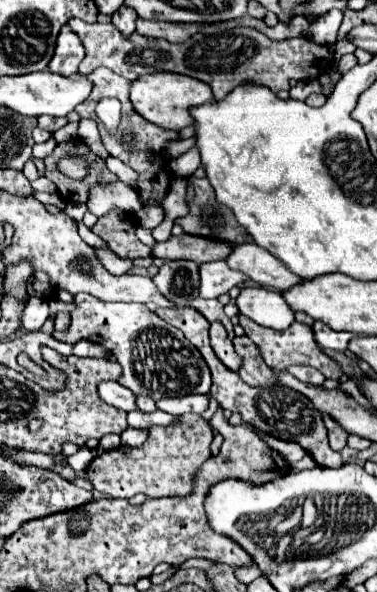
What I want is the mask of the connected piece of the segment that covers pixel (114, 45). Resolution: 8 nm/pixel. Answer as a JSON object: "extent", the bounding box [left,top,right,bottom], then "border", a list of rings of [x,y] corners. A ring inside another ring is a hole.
{"extent":[69,19,331,99],"border":[[[81,19],[69,21],[71,29],[79,35],[85,47],[85,59],[77,69],[79,75],[89,75],[99,67],[107,67],[113,73],[135,81],[149,73],[169,71],[179,75],[195,77],[213,87],[215,99],[225,99],[235,87],[243,83],[255,83],[269,87],[273,93],[289,91],[289,81],[305,81],[321,77],[331,63],[331,49],[325,45],[315,45],[309,37],[271,41],[257,29],[235,27],[223,35],[195,35],[183,45],[171,45],[163,39],[151,39],[137,35],[131,39],[121,37],[121,33],[111,23],[85,23]]]}

